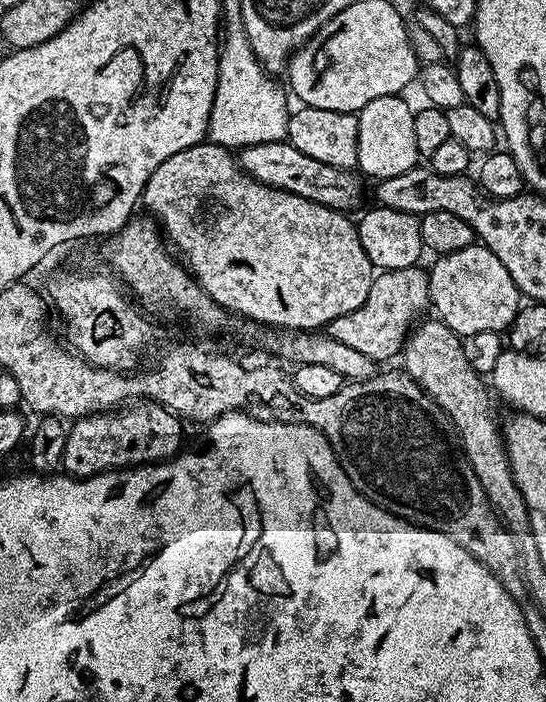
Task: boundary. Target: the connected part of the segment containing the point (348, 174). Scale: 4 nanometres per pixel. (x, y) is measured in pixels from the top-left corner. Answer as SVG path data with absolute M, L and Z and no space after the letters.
M287 140L262 142L258 146L239 149L238 159L241 168L258 182L286 190L290 194L298 194L298 198L310 198L310 202L318 202L336 212L351 213L351 208L358 207L364 200L365 181L359 171L326 166L326 162L318 162L318 158L302 154L302 150Z

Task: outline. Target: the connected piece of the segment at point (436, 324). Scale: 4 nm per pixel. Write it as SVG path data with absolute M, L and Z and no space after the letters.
M439 318L431 319L417 323L409 331L402 353L403 371L414 382L418 382L425 394L450 418L460 438L460 445L464 447L466 458L474 474L478 474L478 482L482 482L497 517L508 526L527 525L528 507L514 482L508 451L504 449L502 424L499 419L496 421L496 408L492 405L493 393L486 380L484 385L483 378L468 361L468 356L460 345L463 344L461 337L450 331Z

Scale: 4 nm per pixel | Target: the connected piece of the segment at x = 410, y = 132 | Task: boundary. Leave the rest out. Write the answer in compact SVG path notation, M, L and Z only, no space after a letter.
M403 95L374 98L358 113L358 162L356 168L365 177L373 176L379 182L406 174L406 170L417 167L421 159L414 139L414 108L404 101Z

